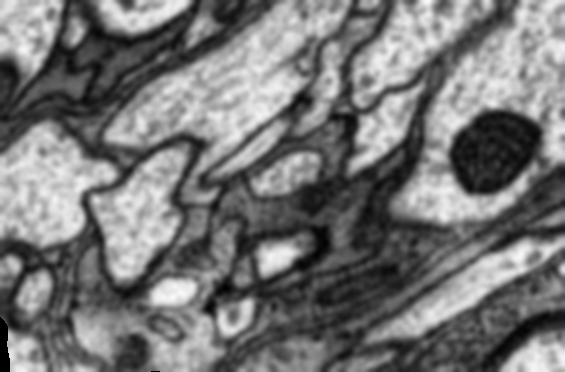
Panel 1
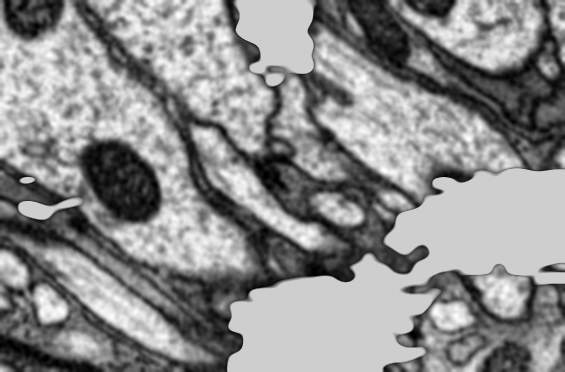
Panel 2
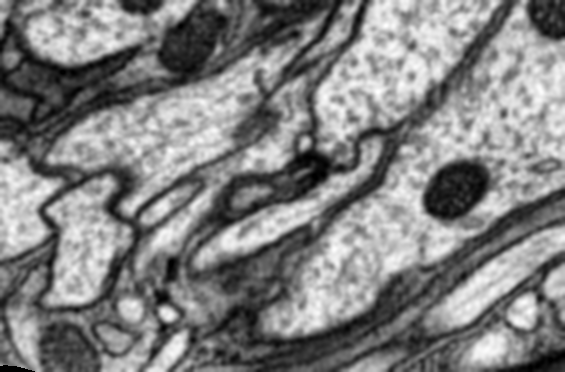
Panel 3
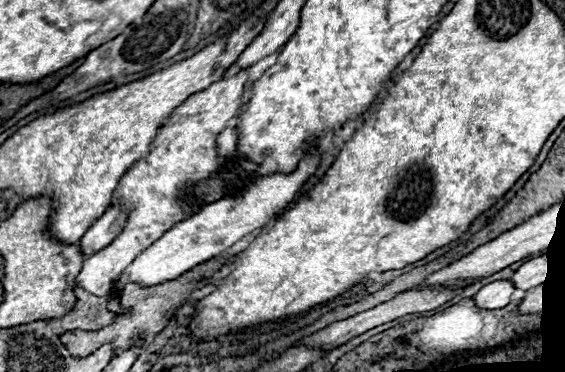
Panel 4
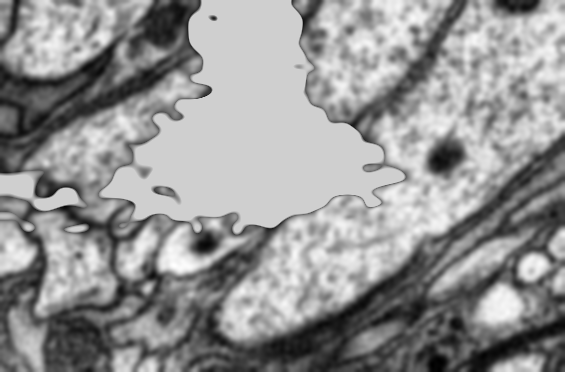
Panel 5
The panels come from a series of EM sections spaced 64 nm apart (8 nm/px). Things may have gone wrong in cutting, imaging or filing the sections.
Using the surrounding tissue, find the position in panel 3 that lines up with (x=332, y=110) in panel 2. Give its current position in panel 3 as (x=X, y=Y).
(x=263, y=107)

